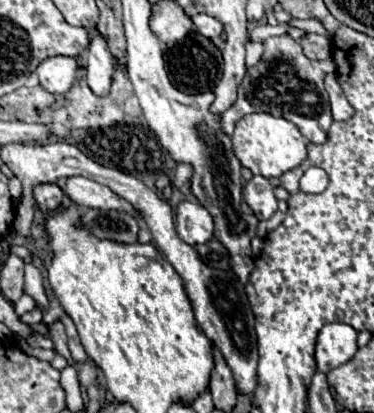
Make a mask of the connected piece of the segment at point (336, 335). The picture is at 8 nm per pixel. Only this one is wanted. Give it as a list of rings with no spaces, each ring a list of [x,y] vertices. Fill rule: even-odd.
[[[327,324],[317,338],[315,362],[317,372],[327,374],[329,370],[345,364],[357,352],[357,332],[347,324]]]

